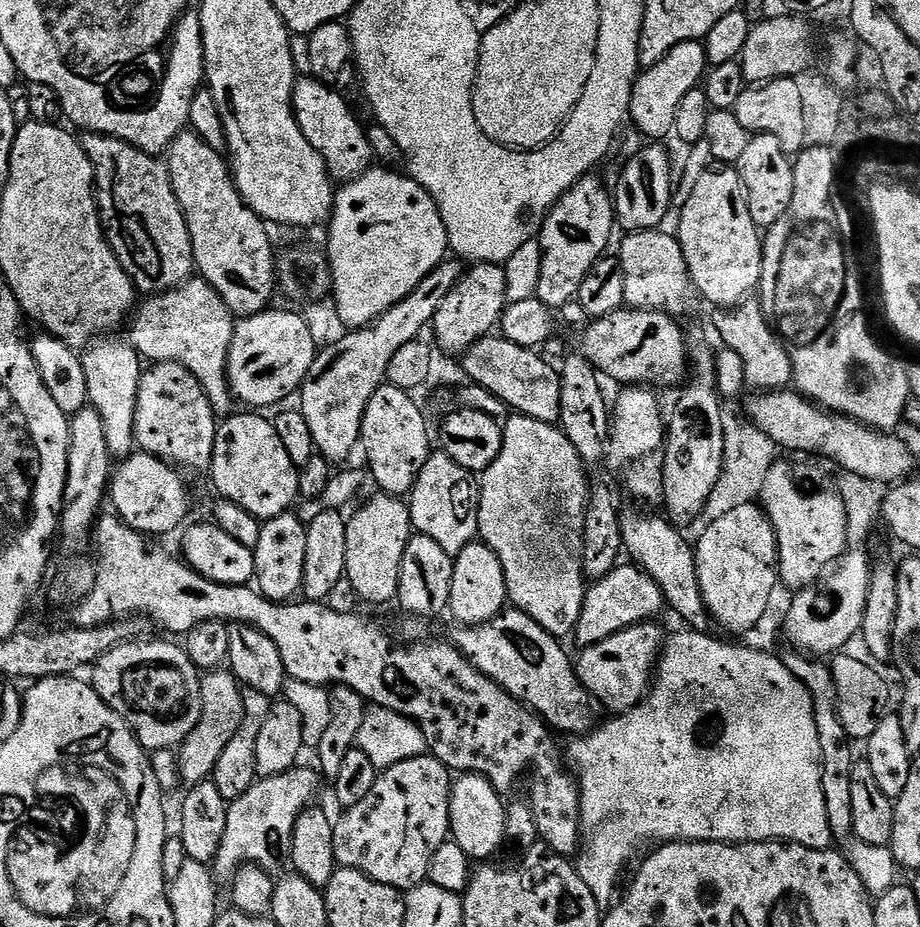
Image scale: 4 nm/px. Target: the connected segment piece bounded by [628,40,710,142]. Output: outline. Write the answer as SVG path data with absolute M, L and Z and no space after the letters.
M691 40L674 46L674 50L670 50L670 54L662 58L662 62L643 69L637 75L636 85L632 91L632 101L628 107L631 123L636 123L635 131L641 137L649 136L652 139L649 141L652 142L660 142L663 136L671 137L676 126L678 102L682 102L682 98L686 98L690 90L697 88L705 79L709 68L703 43Z

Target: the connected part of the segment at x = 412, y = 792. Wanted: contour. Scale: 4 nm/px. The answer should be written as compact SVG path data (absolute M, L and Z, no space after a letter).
M431 754L415 756L406 762L383 769L377 775L370 794L362 802L351 805L341 820L333 823L334 854L342 868L357 868L371 880L382 882L391 888L407 890L417 888L428 879L430 858L450 839L450 798L452 797L453 773Z

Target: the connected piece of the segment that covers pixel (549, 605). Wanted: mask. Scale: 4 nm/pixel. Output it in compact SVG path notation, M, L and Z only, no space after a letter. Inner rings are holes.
M512 414L503 421L502 427L504 429L502 450L496 455L494 462L490 462L490 466L478 480L480 485L478 536L487 548L494 550L494 554L498 554L498 562L502 562L504 581L506 582L506 590L508 591L511 607L520 612L525 612L538 626L548 631L550 635L557 638L571 637L575 633L579 615L582 614L586 591L586 577L582 559L584 554L584 515L588 509L588 494L590 491L590 479L588 480L587 474L584 473L587 472L586 465L582 462L578 450L574 450L574 446L570 446L570 438L566 438L566 434L561 432L556 424L538 422L538 418Z

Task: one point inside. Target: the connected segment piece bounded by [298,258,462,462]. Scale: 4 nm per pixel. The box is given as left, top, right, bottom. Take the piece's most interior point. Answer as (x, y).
(333, 398)

